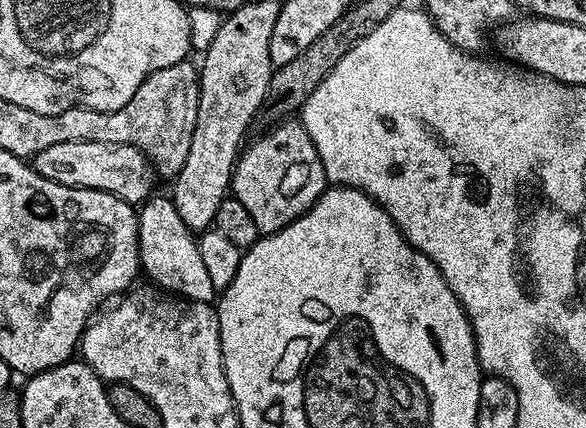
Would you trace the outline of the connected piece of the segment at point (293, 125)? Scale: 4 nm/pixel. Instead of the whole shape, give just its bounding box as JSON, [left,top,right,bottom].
[230,118,329,233]

